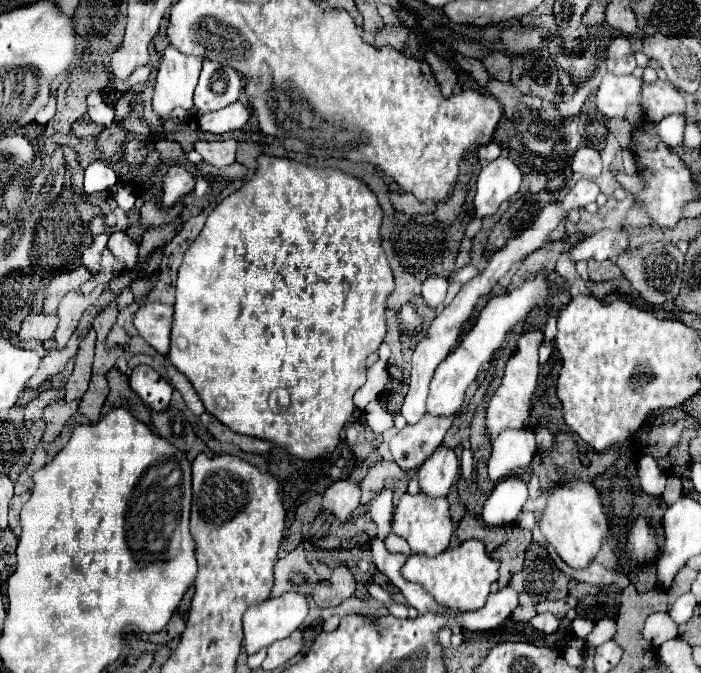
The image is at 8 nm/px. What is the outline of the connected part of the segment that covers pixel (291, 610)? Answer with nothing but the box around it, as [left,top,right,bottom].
[242,592,308,654]

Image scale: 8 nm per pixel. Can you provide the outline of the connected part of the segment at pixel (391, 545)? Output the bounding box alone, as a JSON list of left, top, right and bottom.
[386,534,412,556]

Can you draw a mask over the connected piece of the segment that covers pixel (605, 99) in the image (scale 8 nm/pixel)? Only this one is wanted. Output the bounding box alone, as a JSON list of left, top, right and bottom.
[596,72,642,118]

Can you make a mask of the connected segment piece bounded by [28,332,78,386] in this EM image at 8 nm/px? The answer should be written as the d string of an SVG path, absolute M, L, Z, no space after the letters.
M78 332L70 338L70 342L68 342L64 348L56 348L56 344L54 344L52 340L48 340L46 348L48 348L48 352L46 352L46 356L42 358L42 366L38 368L38 372L34 374L34 378L28 382L30 386L38 386L38 384L42 384L46 378L50 378L50 376L54 376L54 374L58 374L58 372L64 370L66 362L68 362L72 356L76 356L76 352L78 352Z

